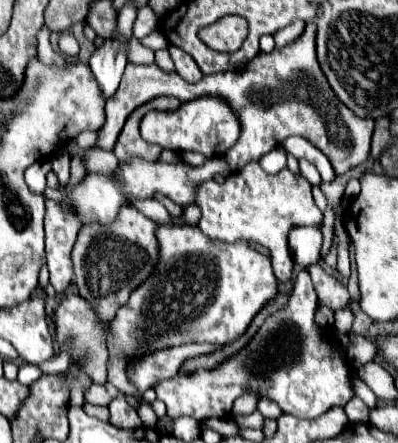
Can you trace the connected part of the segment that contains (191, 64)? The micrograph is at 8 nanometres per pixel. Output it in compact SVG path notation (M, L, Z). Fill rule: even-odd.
M169 46L169 54L175 62L175 68L177 68L177 74L187 80L187 82L199 82L203 78L203 72L199 70L197 62L185 52L185 50L179 50L175 46Z

